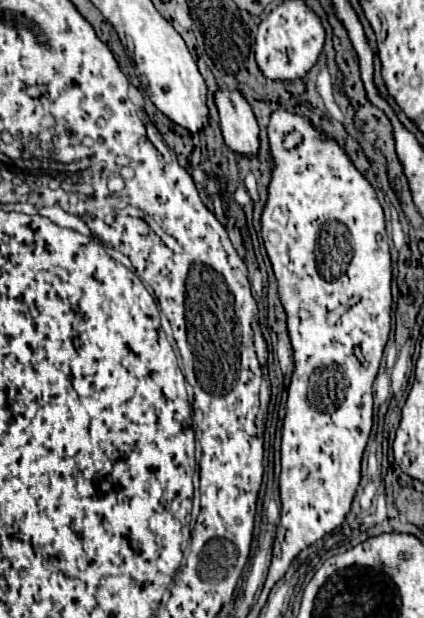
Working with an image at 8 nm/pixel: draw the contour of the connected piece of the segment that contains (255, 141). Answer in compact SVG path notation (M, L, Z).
M217 90L215 106L225 144L239 154L255 154L259 148L259 126L241 92Z

